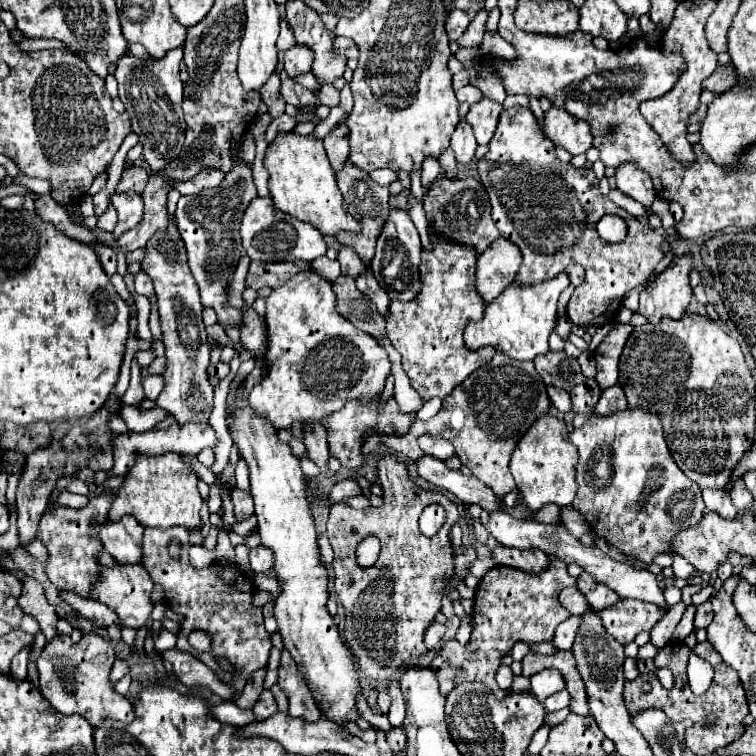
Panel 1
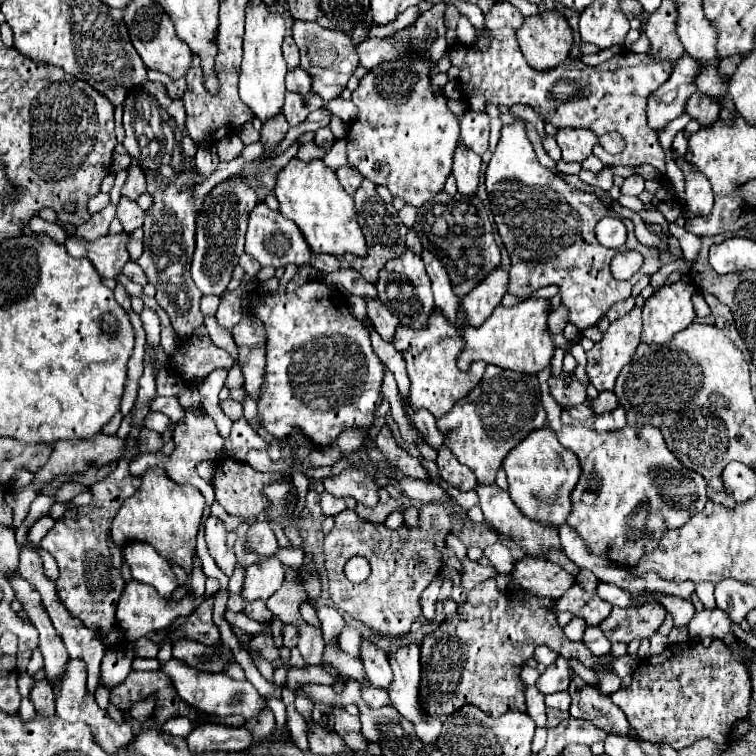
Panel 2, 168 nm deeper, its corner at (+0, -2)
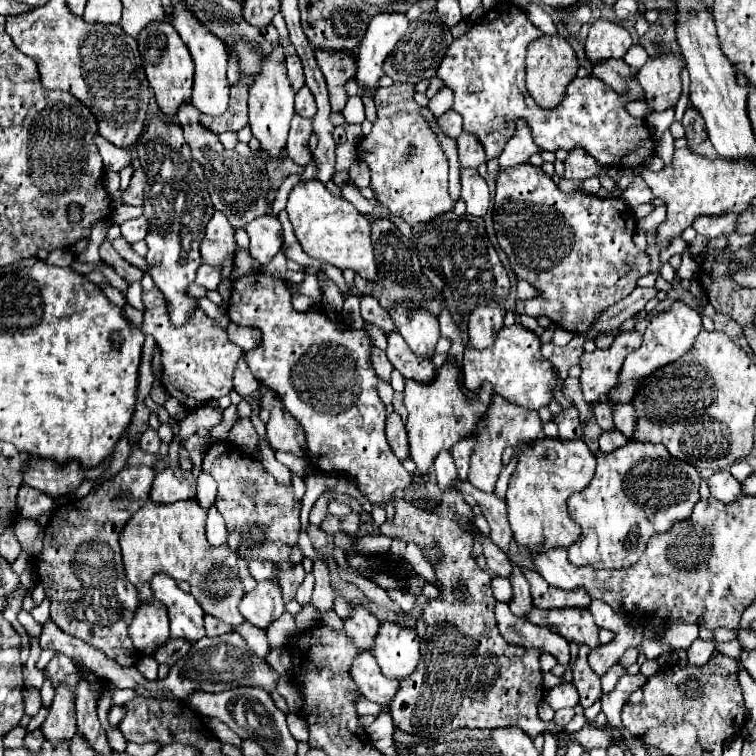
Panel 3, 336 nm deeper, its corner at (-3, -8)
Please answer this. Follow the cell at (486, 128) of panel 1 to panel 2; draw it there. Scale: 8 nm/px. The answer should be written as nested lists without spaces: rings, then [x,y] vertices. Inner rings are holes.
[[[466,111],[460,121],[460,143],[468,149],[484,155],[488,151],[488,135],[490,135],[490,117],[486,113]]]

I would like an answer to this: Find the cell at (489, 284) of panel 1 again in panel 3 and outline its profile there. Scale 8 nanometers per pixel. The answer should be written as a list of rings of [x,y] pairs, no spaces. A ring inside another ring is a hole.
[[[491,303],[485,307],[475,307],[469,315],[469,343],[473,347],[489,347],[493,343],[495,329],[503,327],[505,307],[501,303]]]

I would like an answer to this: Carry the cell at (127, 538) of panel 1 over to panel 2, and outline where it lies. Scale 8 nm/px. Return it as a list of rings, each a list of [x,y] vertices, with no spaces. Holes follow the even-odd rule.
[[[128,543],[122,551],[124,561],[132,567],[132,577],[140,583],[152,585],[166,601],[172,599],[172,593],[178,587],[176,575],[170,569],[168,561],[154,551],[148,543]]]

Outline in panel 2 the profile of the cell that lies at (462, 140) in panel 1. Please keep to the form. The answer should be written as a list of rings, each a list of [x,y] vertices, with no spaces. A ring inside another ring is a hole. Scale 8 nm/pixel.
[[[462,143],[456,147],[452,175],[456,177],[458,193],[462,193],[462,195],[476,195],[478,183],[480,183],[480,163],[482,163],[480,155],[470,151]]]

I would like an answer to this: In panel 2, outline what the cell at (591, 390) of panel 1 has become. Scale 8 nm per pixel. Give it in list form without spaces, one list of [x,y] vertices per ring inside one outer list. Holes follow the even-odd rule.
[[[602,391],[598,395],[598,399],[592,401],[592,409],[594,413],[606,413],[606,411],[614,411],[614,407],[618,407],[618,397],[612,391]]]

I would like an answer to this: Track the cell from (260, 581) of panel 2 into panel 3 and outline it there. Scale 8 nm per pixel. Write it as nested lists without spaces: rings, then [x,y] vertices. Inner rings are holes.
[[[271,579],[257,581],[255,589],[243,595],[239,611],[245,617],[245,621],[263,629],[269,627],[285,611],[281,585]]]

